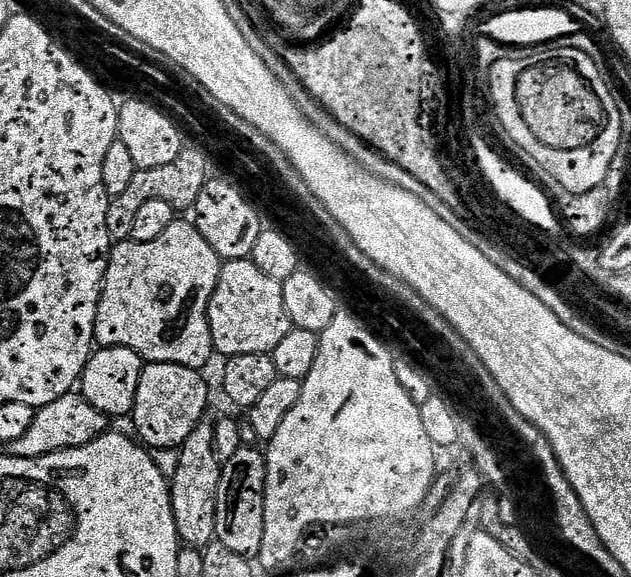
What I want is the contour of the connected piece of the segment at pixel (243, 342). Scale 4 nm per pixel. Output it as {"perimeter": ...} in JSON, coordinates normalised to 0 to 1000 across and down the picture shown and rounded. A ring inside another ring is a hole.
{"perimeter":[[[414,466],[398,471],[387,480],[387,494],[393,501],[372,501],[366,484],[361,482],[363,475],[352,471],[345,477],[344,501],[333,518],[330,558],[336,575],[336,601],[347,617],[350,612],[355,622],[377,615],[403,615],[404,612],[429,614],[433,605],[441,601],[441,594],[445,594],[455,577],[466,568],[460,546],[453,546],[453,518],[447,518],[448,492],[428,484],[428,477],[422,477],[422,470]]]}

